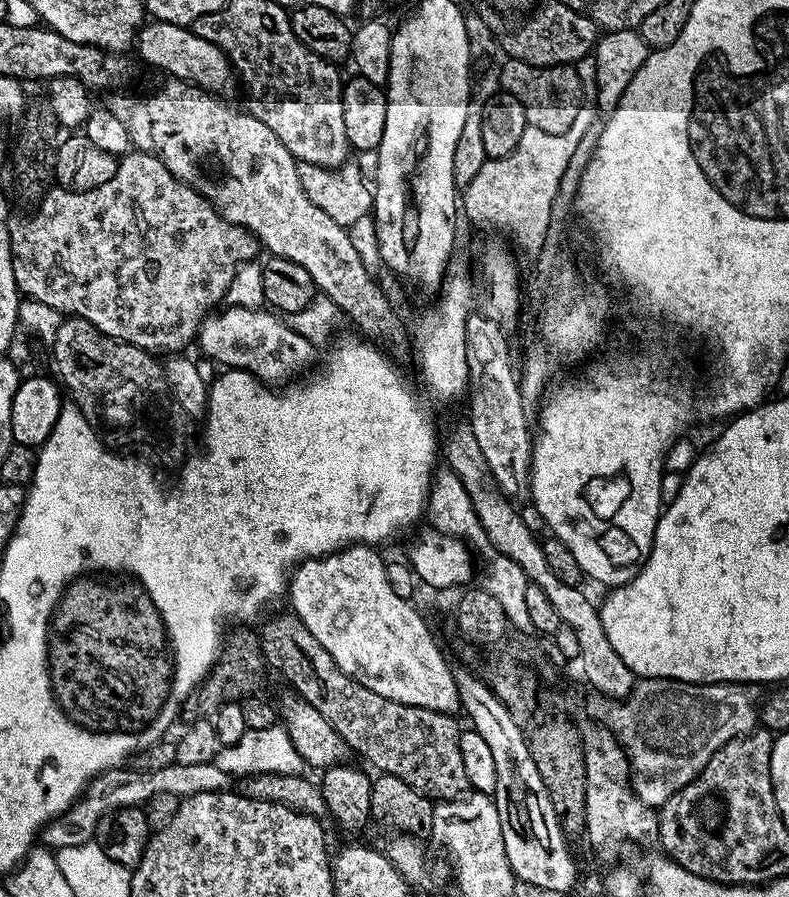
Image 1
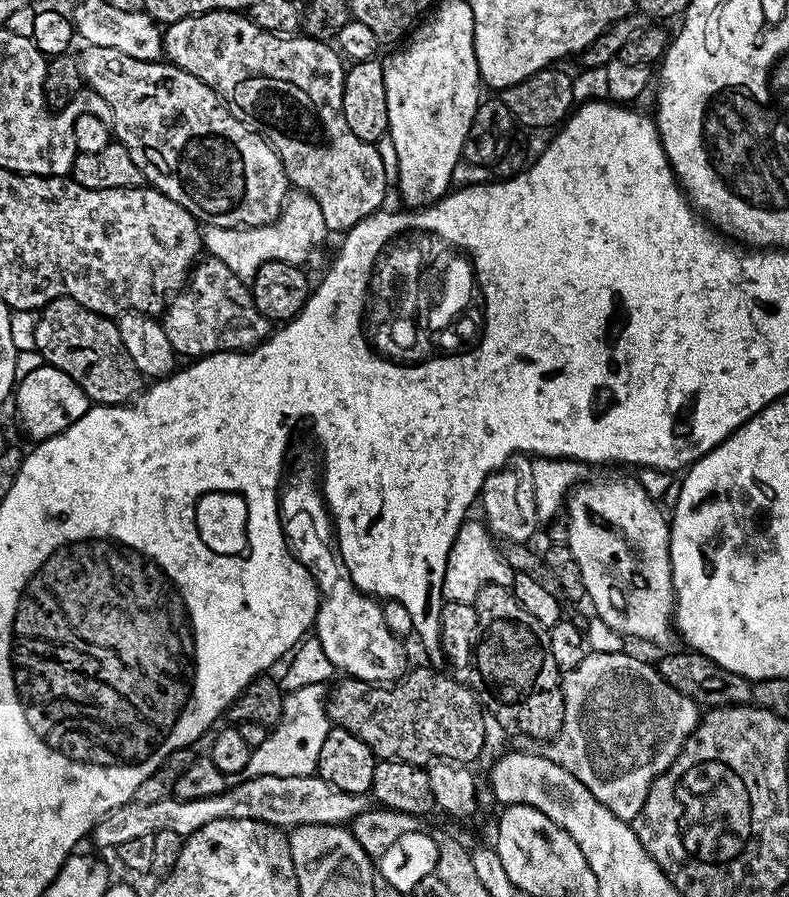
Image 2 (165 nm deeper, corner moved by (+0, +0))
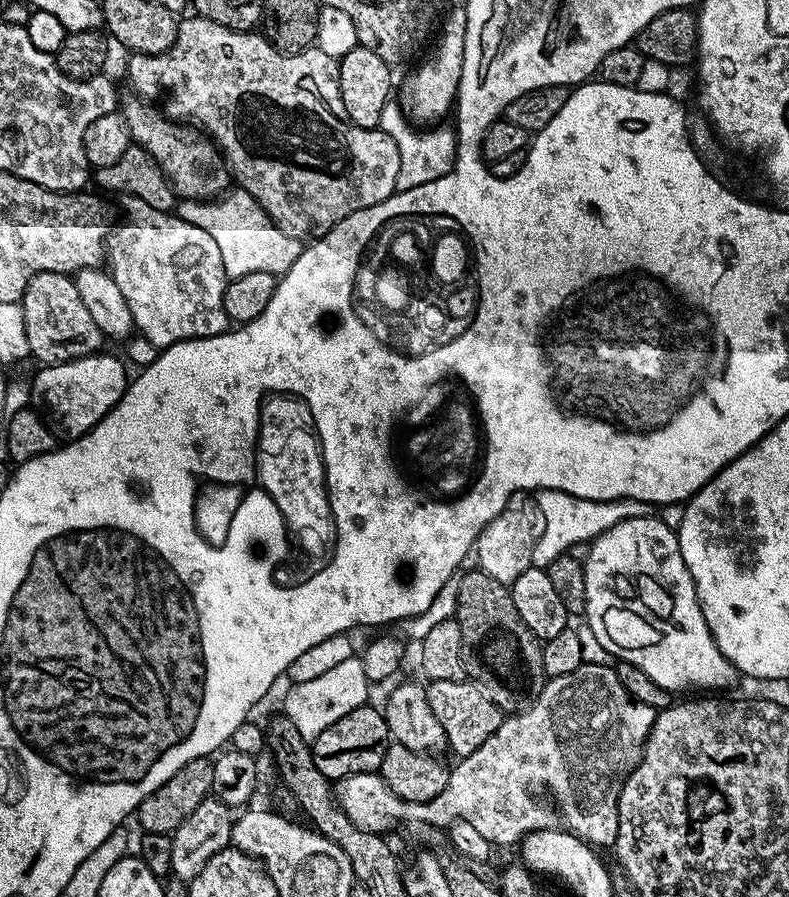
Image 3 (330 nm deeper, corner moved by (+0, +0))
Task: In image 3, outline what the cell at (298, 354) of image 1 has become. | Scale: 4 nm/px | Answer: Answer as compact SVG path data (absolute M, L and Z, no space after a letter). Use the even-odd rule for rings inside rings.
M123 197L122 203L128 211L128 217L120 225L113 227L106 237L106 256L112 260L110 273L118 289L126 298L133 315L135 331L157 350L169 348L183 340L210 338L229 331L230 321L224 309L224 295L228 289L229 275L222 264L222 253L218 245L202 226L194 226L172 212L154 210L154 206L146 206L142 198Z

